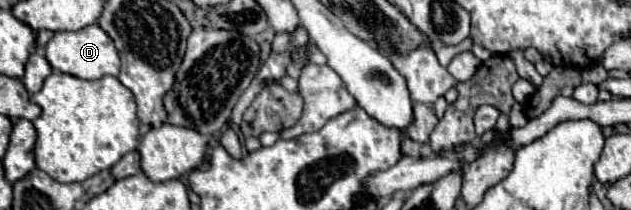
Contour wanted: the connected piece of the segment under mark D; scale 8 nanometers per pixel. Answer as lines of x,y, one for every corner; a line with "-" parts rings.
90,24
78,32
56,32
46,44
46,60
54,70
86,80
96,80
106,74
118,76
120,70
120,58
114,48
114,42
98,24

